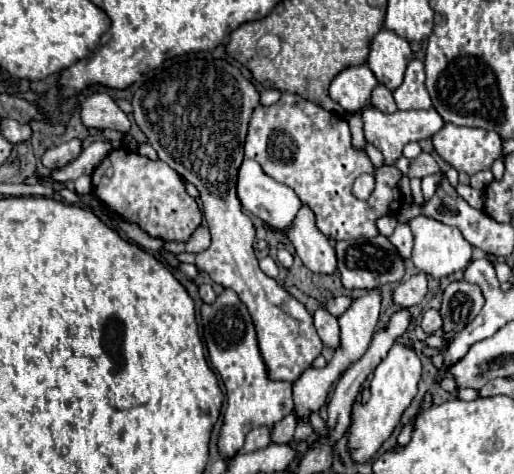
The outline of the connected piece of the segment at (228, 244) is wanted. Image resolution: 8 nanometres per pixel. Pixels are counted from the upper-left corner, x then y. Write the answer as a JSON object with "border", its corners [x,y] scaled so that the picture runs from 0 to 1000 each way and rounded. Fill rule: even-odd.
{"border":[[[354,116],[342,124],[327,124],[323,137],[304,146],[292,171],[276,175],[265,188],[257,209],[257,230],[261,230],[257,243],[265,264],[288,289],[288,302],[304,314],[307,335],[327,344],[346,369],[354,369],[374,390],[381,390],[381,399],[389,403],[389,424],[393,424],[389,441],[393,441],[397,466],[405,470],[412,517],[401,530],[381,538],[377,559],[389,572],[397,568],[412,584],[412,593],[459,614],[471,639],[479,639],[502,703],[502,732],[518,766],[521,795],[529,804],[572,808],[591,778],[607,774],[607,762],[626,741],[626,719],[611,694],[607,660],[588,639],[580,639],[564,618],[556,618],[529,584],[518,584],[506,572],[502,546],[494,542],[494,525],[490,525],[498,487],[486,458],[475,454],[471,428],[459,411],[459,373],[475,340],[475,297],[479,297],[482,255],[490,247],[490,234],[502,222],[506,222],[502,188],[451,133],[436,124],[397,124],[381,116]]]}

